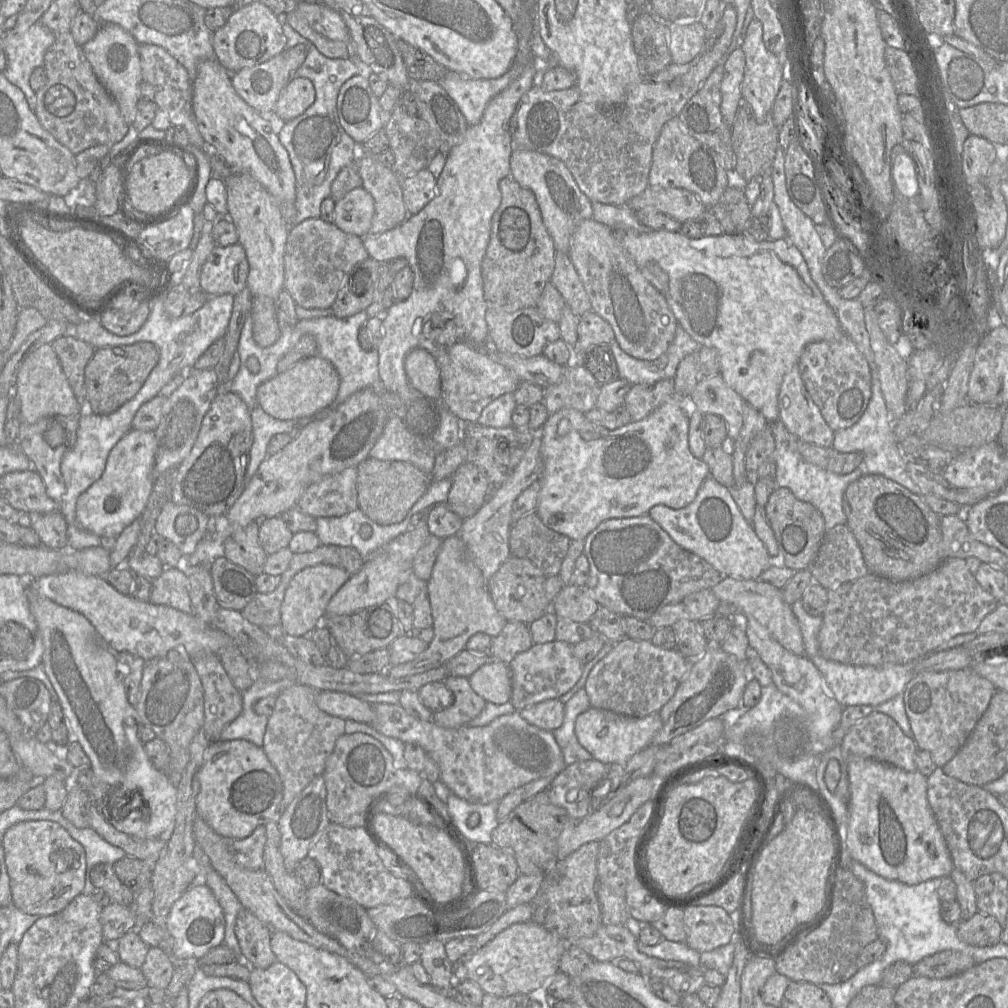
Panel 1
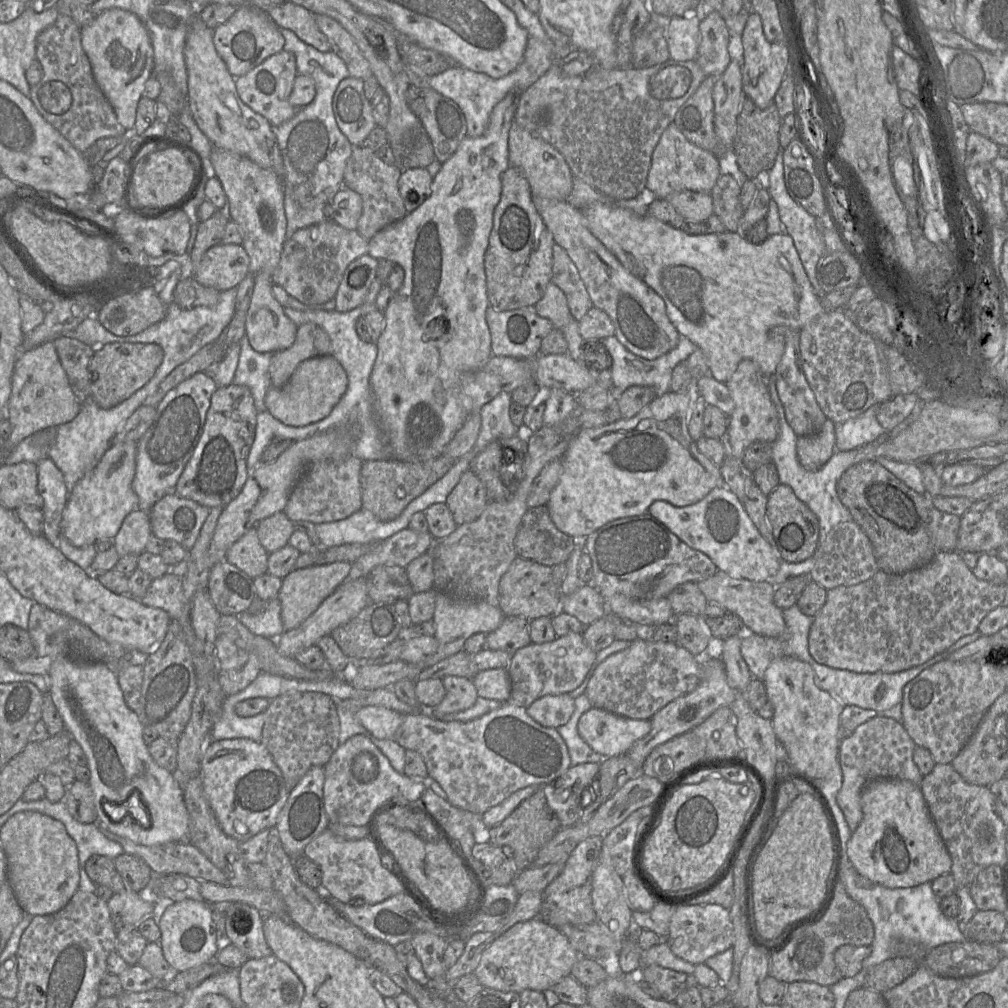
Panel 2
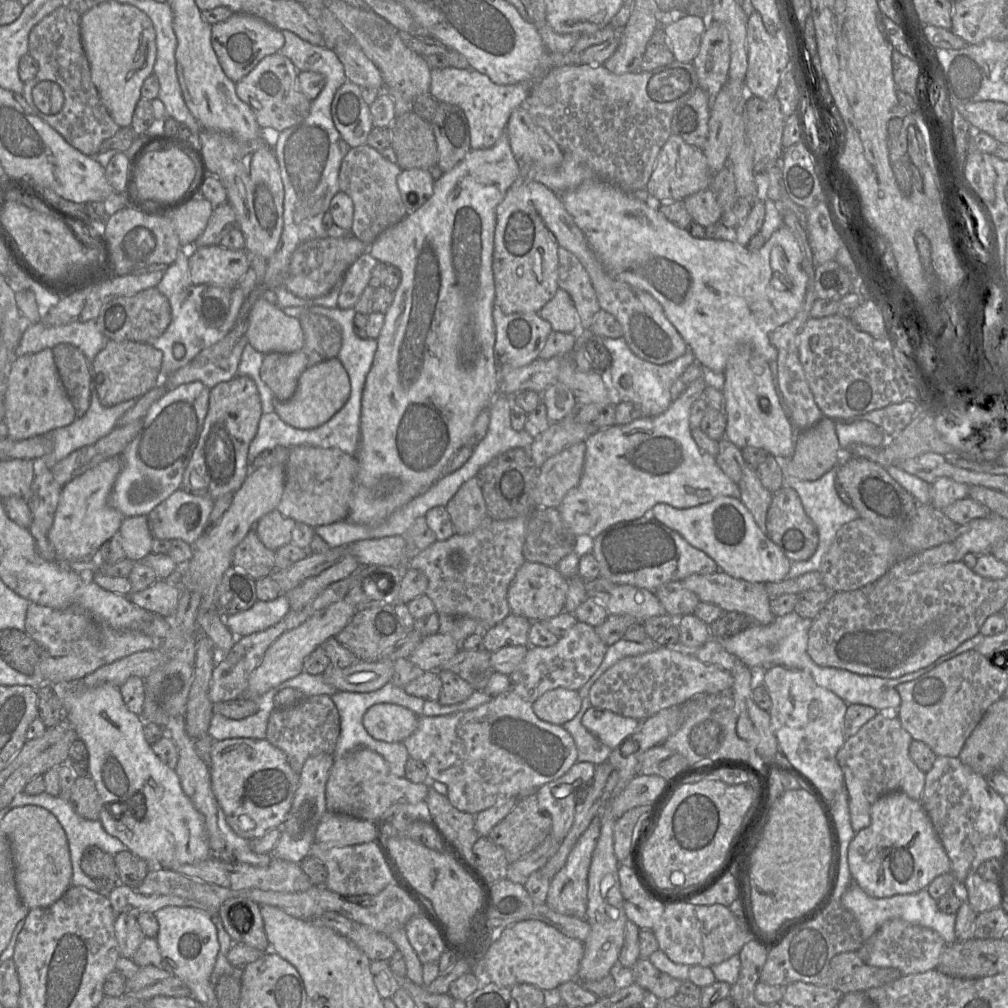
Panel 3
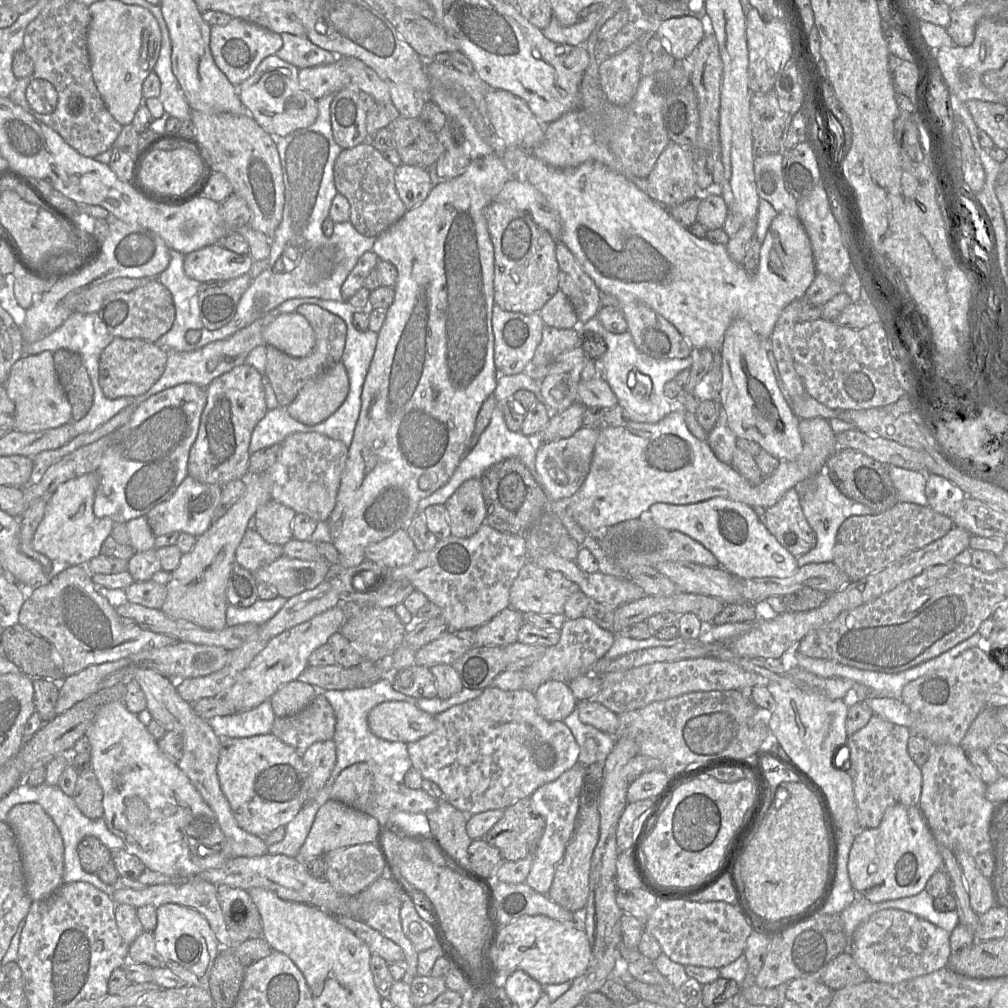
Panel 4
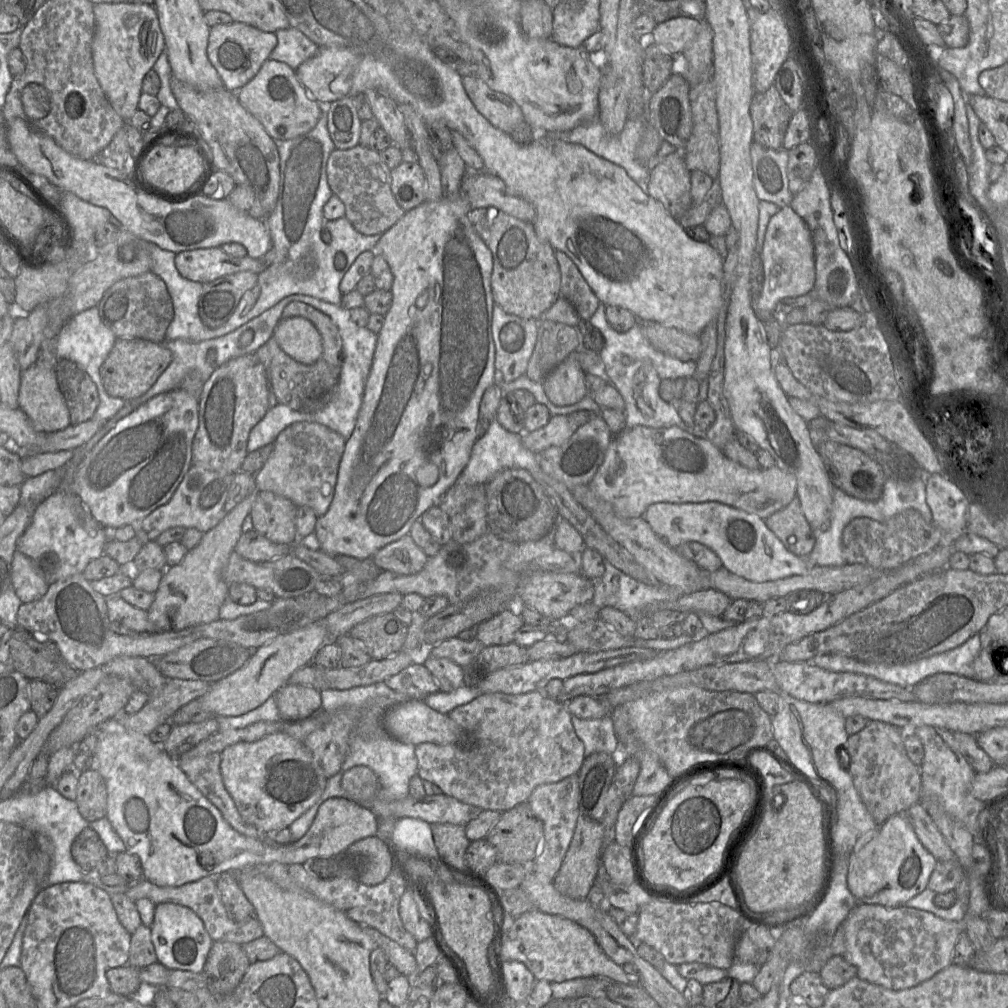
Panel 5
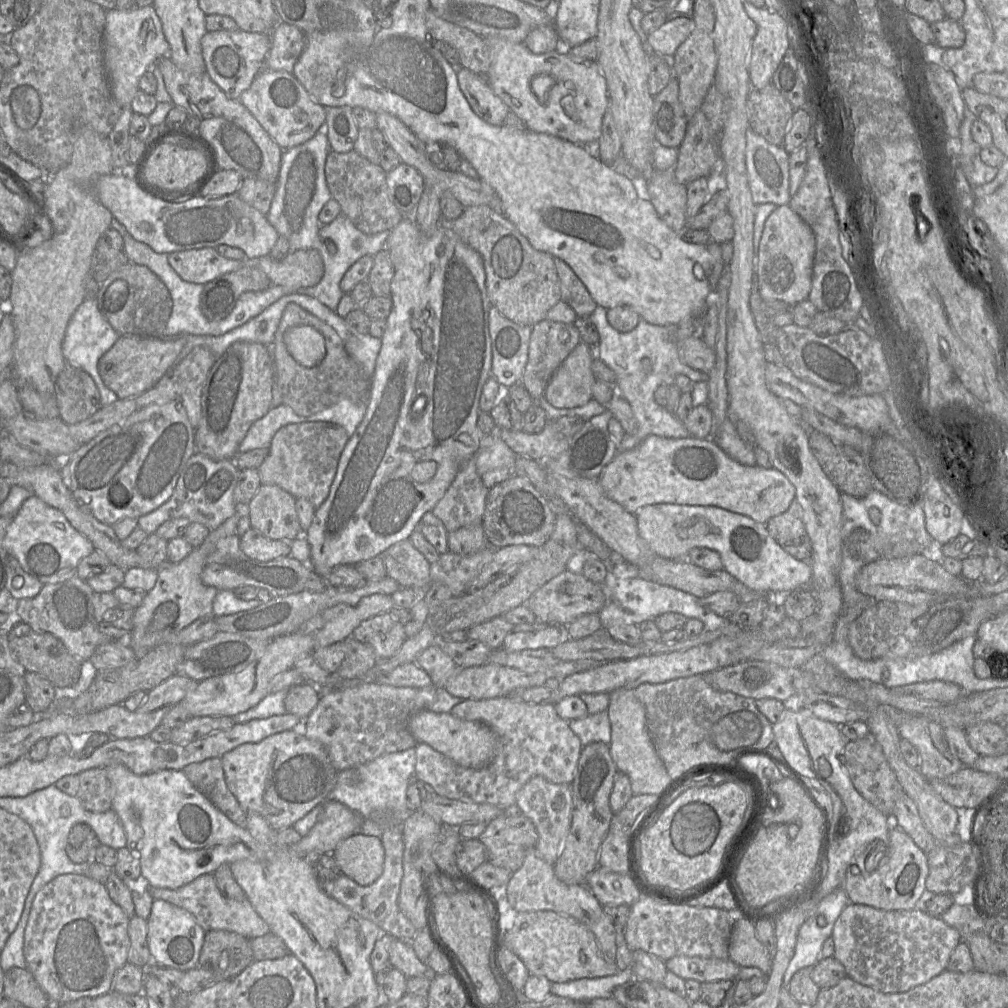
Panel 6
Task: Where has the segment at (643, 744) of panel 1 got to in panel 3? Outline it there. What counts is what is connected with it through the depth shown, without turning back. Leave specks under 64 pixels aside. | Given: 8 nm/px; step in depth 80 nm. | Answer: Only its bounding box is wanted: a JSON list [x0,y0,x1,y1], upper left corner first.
[581,707,642,749]

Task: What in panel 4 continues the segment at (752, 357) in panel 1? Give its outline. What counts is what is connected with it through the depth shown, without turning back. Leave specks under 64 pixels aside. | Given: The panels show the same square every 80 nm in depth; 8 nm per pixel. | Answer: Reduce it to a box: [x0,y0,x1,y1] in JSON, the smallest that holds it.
[525,152,817,353]

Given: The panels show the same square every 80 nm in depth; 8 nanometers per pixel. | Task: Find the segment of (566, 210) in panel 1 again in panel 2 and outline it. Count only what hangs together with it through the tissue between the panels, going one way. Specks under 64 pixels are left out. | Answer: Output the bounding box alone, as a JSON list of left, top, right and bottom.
[509,120,573,201]

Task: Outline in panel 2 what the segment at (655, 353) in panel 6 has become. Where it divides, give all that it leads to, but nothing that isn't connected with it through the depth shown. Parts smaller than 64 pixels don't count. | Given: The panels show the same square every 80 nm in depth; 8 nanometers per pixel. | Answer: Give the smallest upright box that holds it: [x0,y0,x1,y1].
[601,335,698,400]

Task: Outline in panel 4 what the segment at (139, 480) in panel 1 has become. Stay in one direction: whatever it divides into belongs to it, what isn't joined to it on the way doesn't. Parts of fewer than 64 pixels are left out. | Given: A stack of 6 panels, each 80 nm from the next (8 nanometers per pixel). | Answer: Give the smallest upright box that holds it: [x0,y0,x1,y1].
[32,472,116,566]

